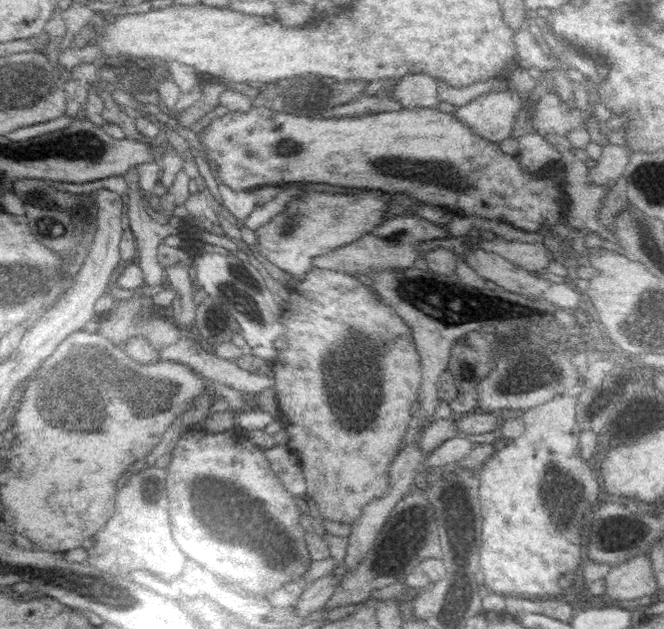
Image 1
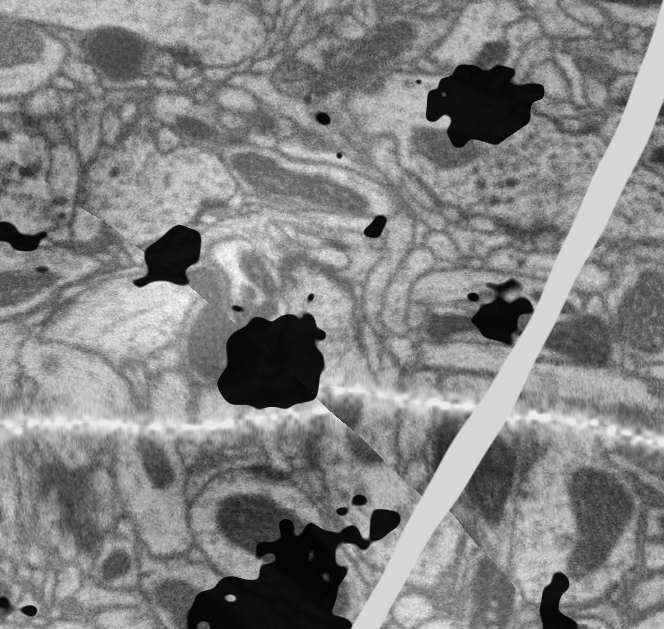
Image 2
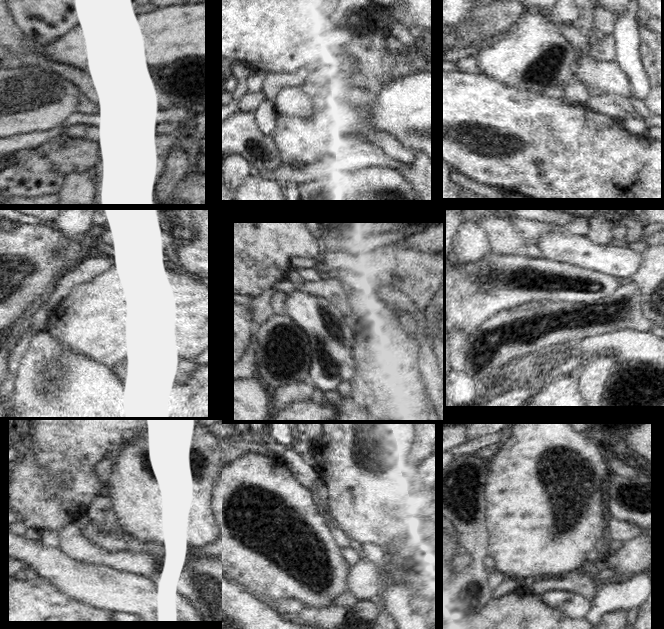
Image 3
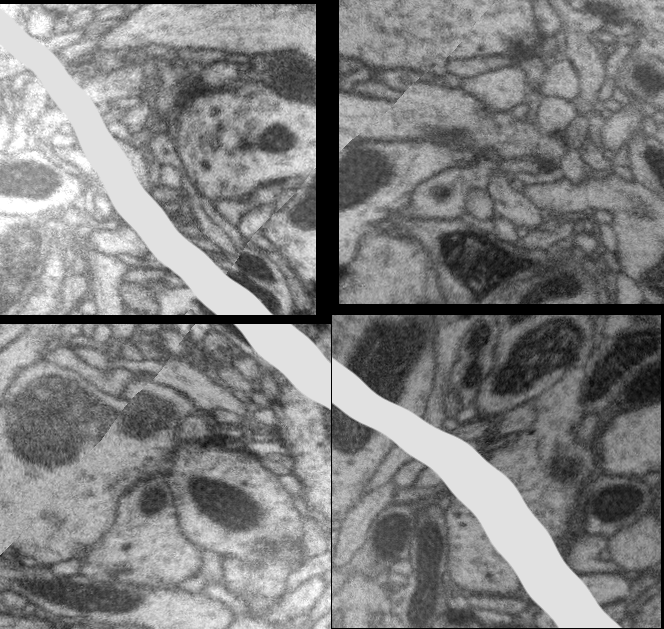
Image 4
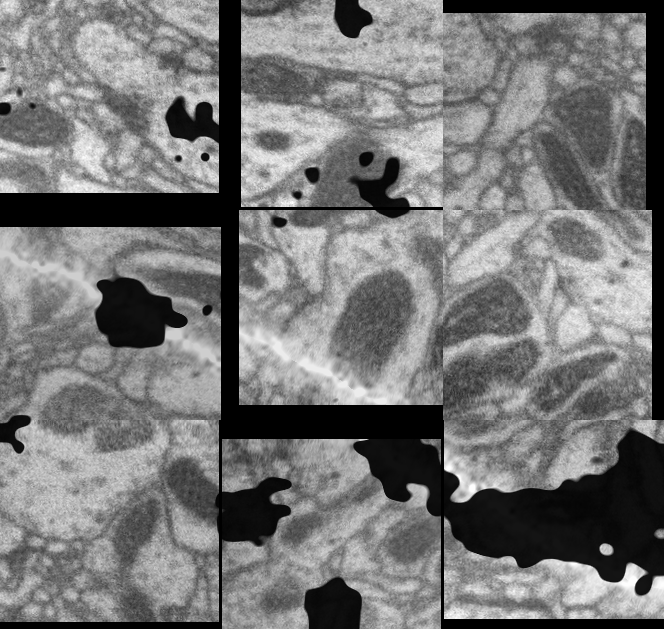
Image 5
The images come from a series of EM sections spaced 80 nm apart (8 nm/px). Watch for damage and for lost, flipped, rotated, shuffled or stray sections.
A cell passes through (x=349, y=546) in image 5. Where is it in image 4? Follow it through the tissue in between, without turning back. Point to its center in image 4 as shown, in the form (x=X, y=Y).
(x=352, y=536)

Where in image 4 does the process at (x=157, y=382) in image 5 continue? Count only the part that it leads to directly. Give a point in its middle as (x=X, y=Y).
(x=185, y=378)

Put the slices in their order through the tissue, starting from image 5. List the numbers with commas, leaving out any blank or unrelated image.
5, 4, 1, 3, 2

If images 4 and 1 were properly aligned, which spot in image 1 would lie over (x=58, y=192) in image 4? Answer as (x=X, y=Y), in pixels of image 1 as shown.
(x=106, y=161)

